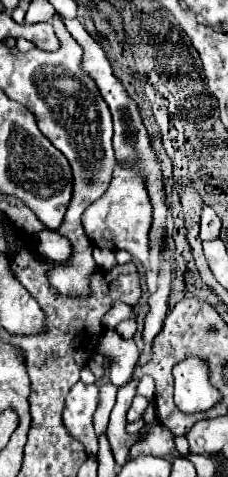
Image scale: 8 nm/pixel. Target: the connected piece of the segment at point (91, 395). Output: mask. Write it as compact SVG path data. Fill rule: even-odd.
M77 381L65 399L63 411L63 425L67 433L79 443L83 443L89 457L97 455L97 435L93 431L93 415L97 411L97 405L99 387Z

